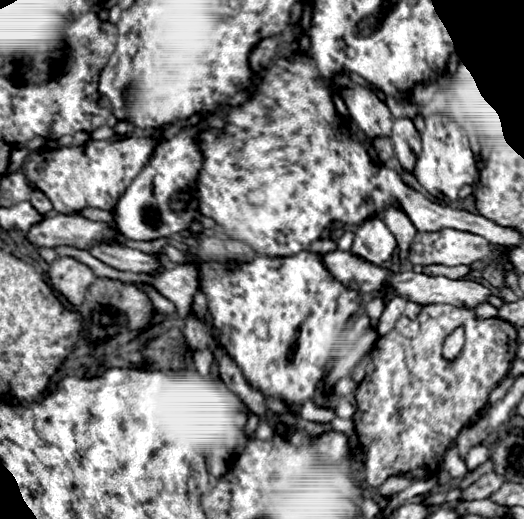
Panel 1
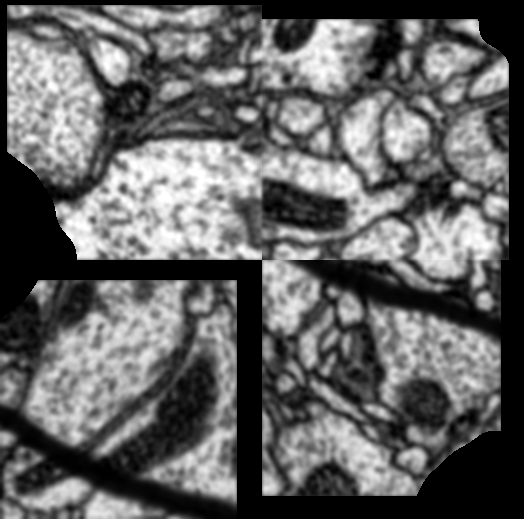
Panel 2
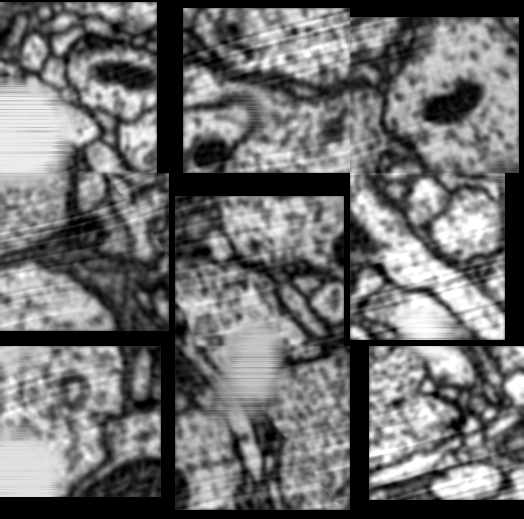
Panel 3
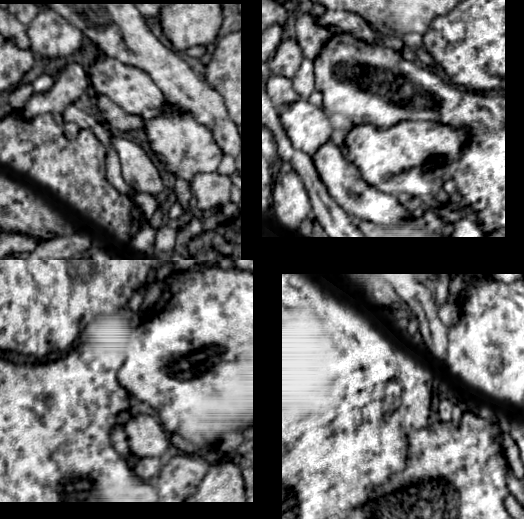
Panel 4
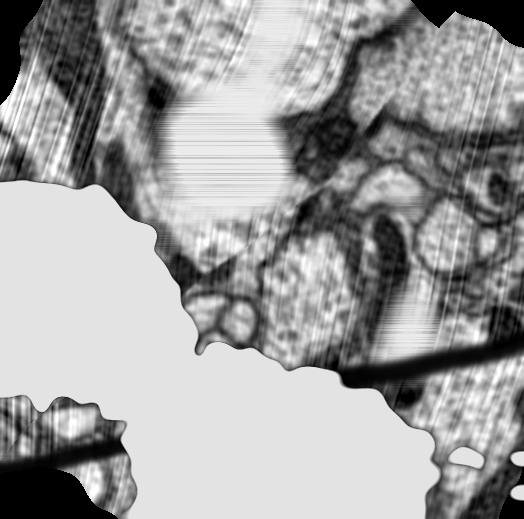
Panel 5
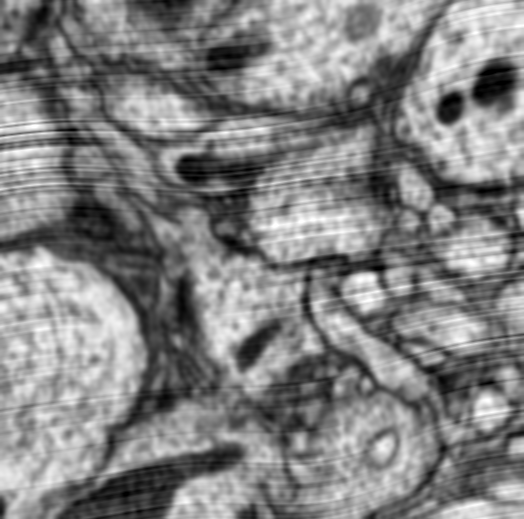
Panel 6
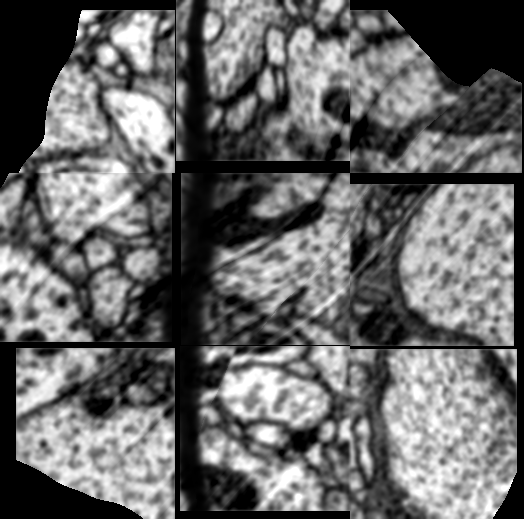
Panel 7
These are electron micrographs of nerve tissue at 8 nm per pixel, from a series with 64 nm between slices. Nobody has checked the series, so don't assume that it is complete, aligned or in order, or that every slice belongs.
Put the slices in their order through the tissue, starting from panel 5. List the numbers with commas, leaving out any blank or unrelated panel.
5, 7, 6, 1, 3, 4, 2

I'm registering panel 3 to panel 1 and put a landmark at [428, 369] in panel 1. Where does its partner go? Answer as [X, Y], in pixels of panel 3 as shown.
[345, 417]

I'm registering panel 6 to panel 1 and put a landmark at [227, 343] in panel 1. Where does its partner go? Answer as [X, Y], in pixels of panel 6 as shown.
[195, 311]

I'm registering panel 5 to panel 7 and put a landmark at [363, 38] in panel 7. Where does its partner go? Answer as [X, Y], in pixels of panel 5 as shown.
[1, 137]

